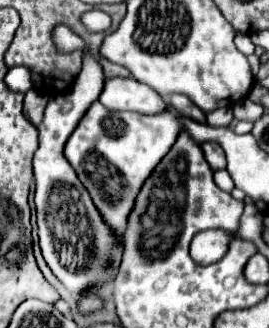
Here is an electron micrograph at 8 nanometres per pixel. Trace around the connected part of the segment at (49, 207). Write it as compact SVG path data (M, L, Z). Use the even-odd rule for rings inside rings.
M57 25L53 30L53 41L60 53L75 49L83 51L83 67L77 75L75 85L69 91L53 95L47 103L45 117L39 125L39 149L33 157L35 175L35 209L39 225L39 247L45 263L57 275L57 279L69 291L85 291L87 287L105 287L117 275L121 263L121 249L113 231L103 223L97 213L87 189L77 179L75 169L63 155L63 147L69 135L75 131L77 123L89 109L89 105L99 99L103 91L103 69L99 61L89 53L87 43L65 25ZM65 251L65 259L61 259Z

